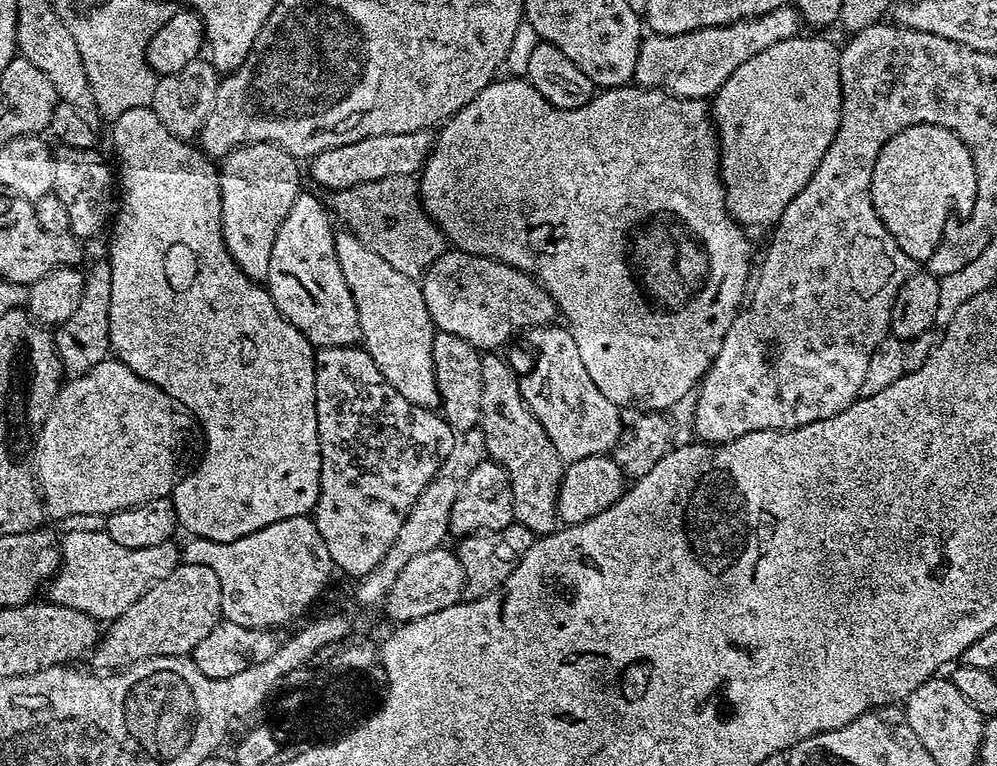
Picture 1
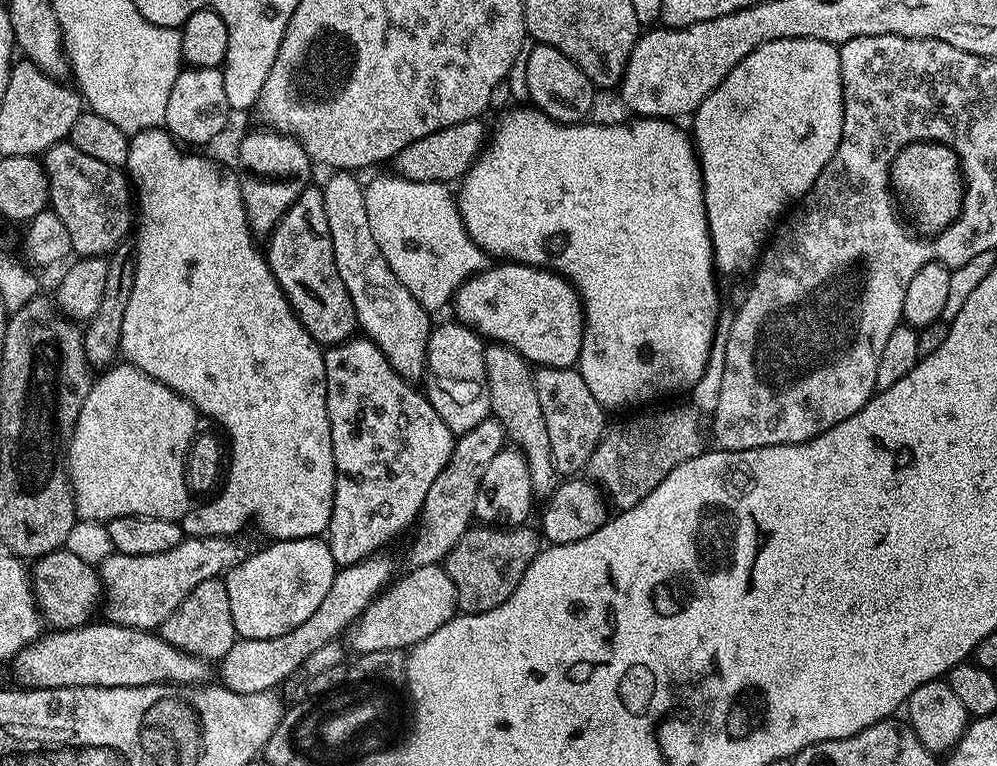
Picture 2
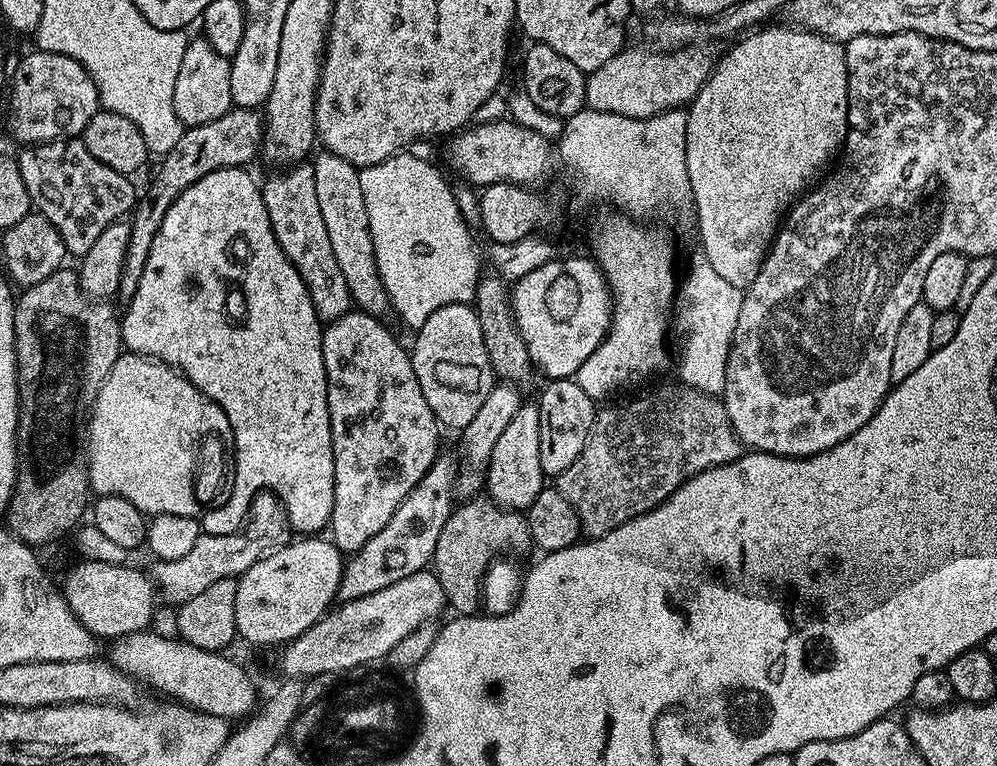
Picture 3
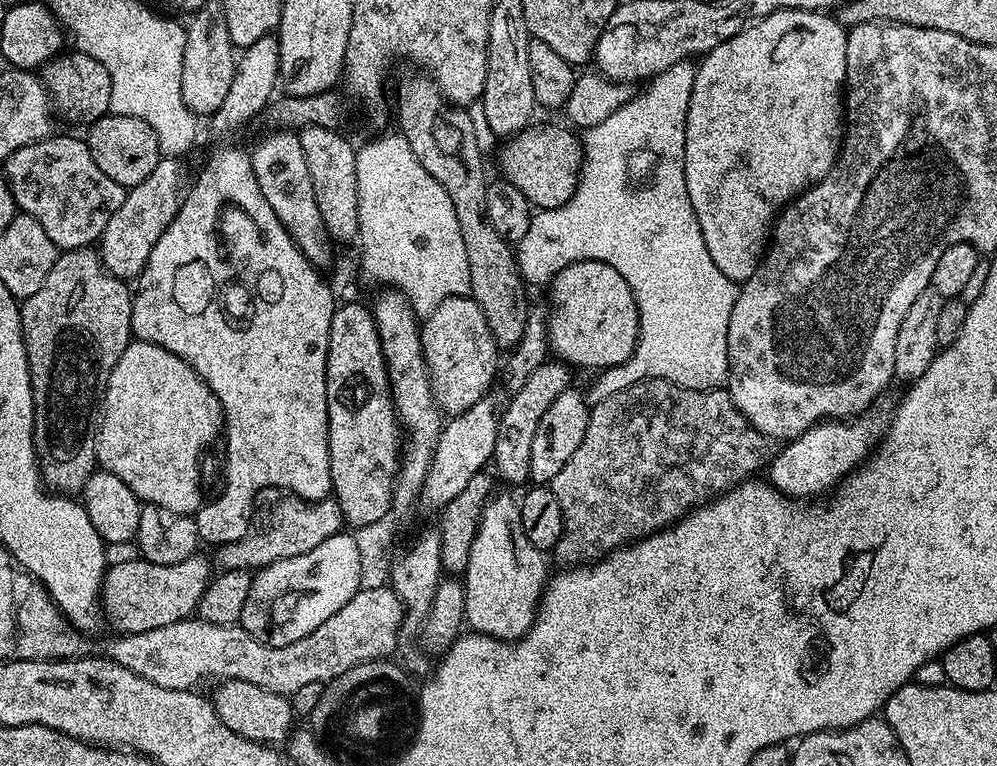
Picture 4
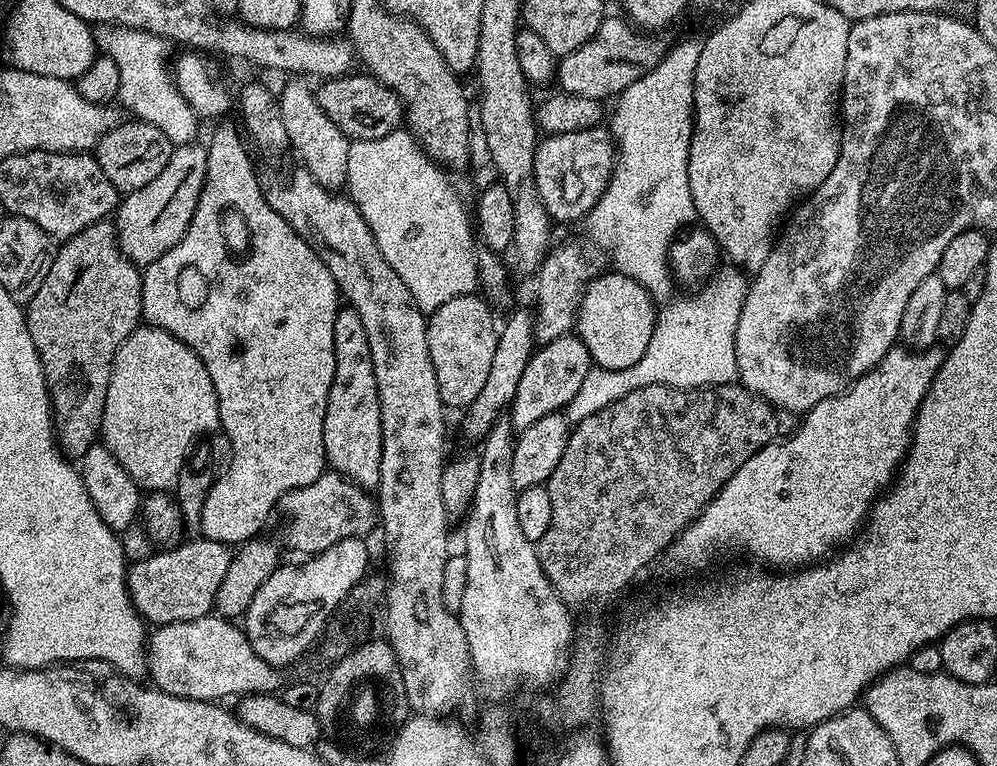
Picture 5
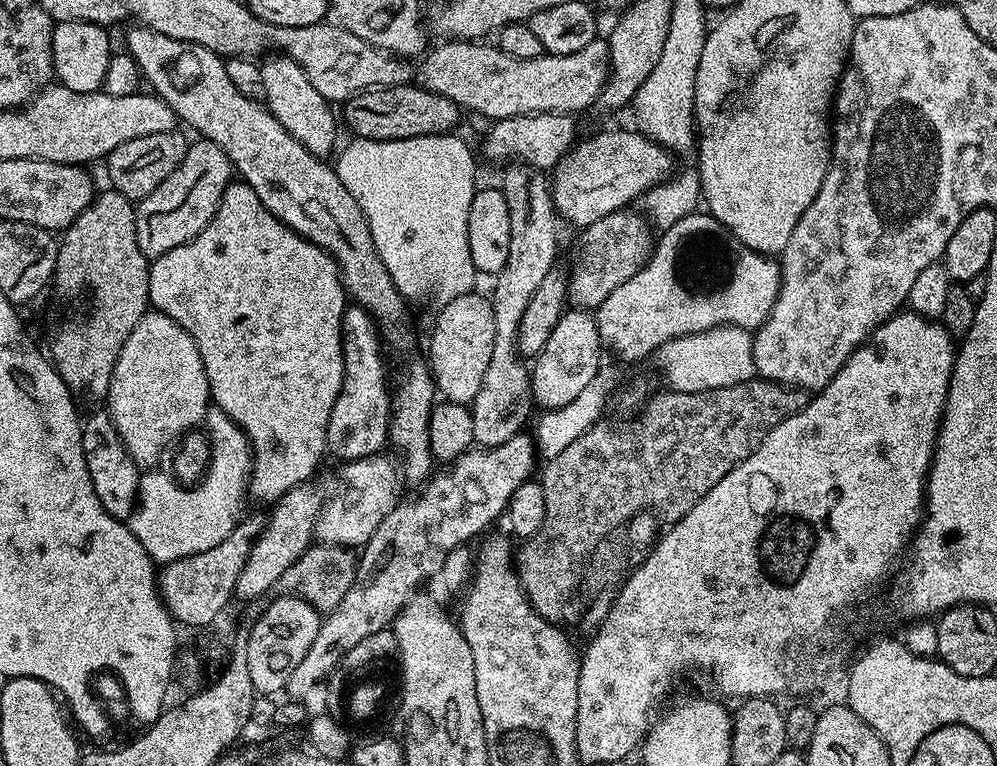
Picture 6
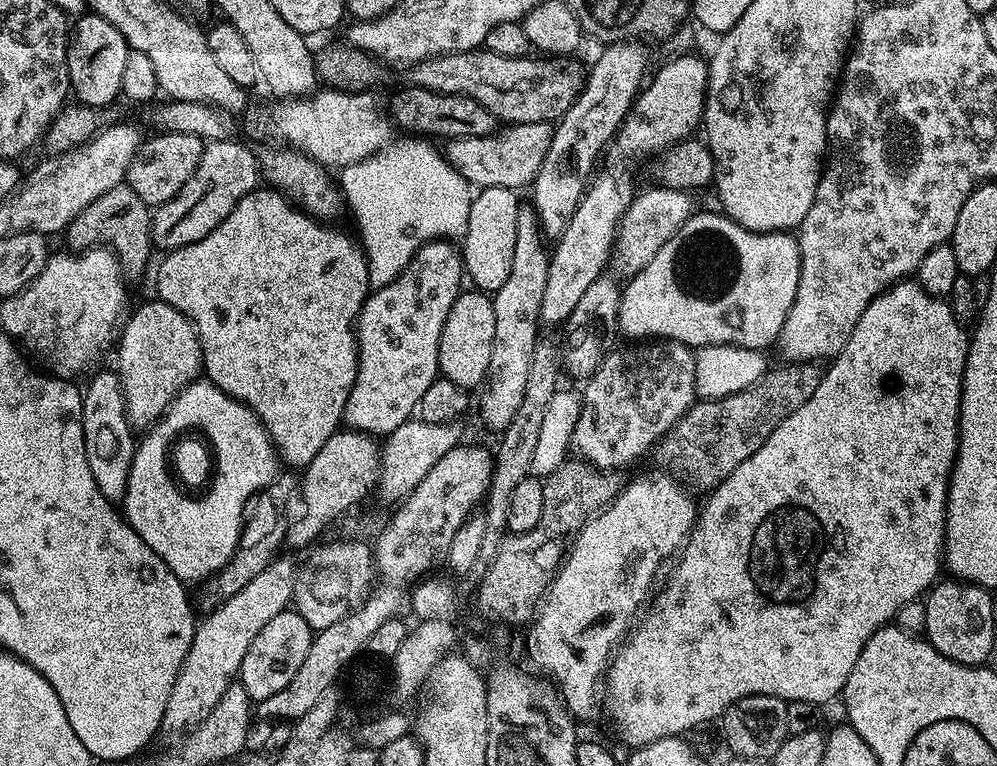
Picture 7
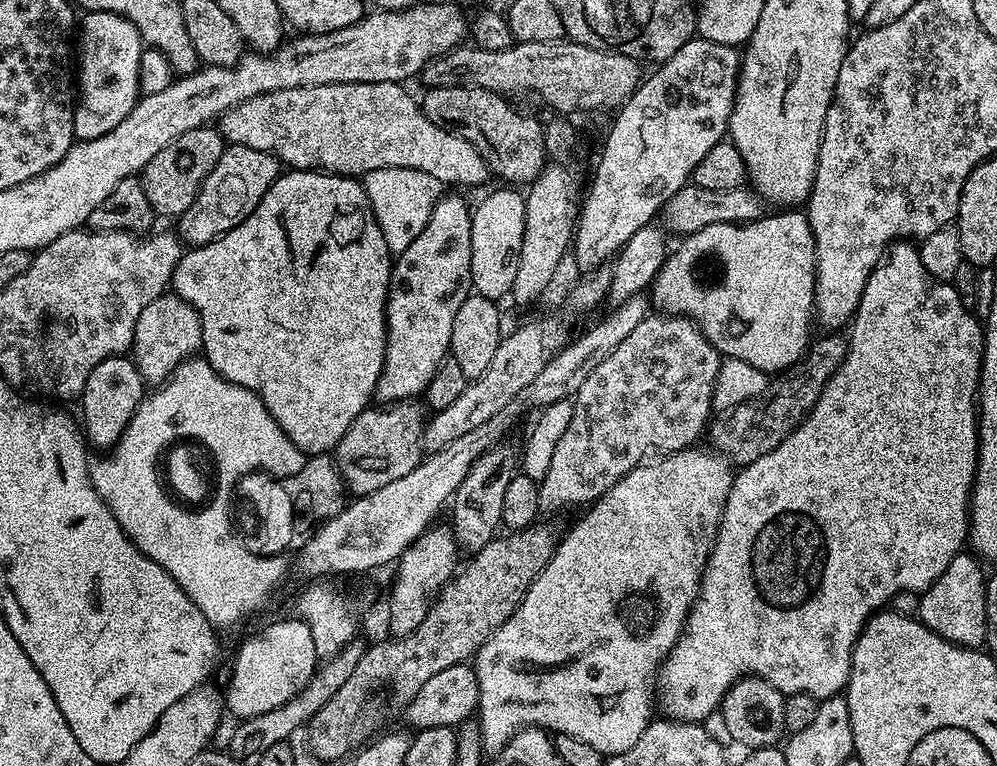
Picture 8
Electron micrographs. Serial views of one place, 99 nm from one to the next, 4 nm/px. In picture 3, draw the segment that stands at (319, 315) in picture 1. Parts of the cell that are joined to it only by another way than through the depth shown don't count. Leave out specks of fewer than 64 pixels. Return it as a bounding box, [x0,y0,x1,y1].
[262,162,353,321]

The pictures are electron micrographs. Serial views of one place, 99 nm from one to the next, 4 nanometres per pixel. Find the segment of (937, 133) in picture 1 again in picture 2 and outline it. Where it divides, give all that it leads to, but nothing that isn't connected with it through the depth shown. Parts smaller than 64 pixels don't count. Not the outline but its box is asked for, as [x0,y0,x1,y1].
[890,142,964,235]

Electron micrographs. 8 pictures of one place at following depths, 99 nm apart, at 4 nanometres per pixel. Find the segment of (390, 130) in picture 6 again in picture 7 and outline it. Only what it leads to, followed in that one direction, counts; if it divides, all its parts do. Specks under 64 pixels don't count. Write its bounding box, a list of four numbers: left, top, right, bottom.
[390,86,498,140]

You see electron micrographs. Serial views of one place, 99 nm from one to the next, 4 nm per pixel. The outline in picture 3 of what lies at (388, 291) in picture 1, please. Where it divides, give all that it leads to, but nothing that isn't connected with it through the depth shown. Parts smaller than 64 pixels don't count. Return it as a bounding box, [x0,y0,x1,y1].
[311,150,390,317]

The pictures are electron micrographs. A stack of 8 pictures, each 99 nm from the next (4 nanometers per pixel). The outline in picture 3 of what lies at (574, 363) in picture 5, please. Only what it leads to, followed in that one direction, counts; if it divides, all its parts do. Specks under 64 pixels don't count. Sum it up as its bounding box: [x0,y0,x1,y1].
[486,403,546,510]

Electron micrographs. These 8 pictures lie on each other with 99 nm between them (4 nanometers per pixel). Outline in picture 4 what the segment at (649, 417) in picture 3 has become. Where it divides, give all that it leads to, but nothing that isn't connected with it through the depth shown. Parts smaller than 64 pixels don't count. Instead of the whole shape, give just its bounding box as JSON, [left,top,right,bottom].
[551,380,774,566]

